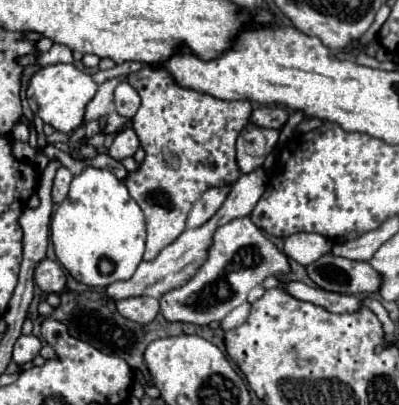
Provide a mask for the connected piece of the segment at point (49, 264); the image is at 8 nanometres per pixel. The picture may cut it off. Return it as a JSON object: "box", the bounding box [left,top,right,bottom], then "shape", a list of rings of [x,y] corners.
{"box":[35,259,65,293],"shape":[[[43,259],[35,269],[35,283],[43,293],[61,293],[65,289],[65,273],[57,261]]]}

